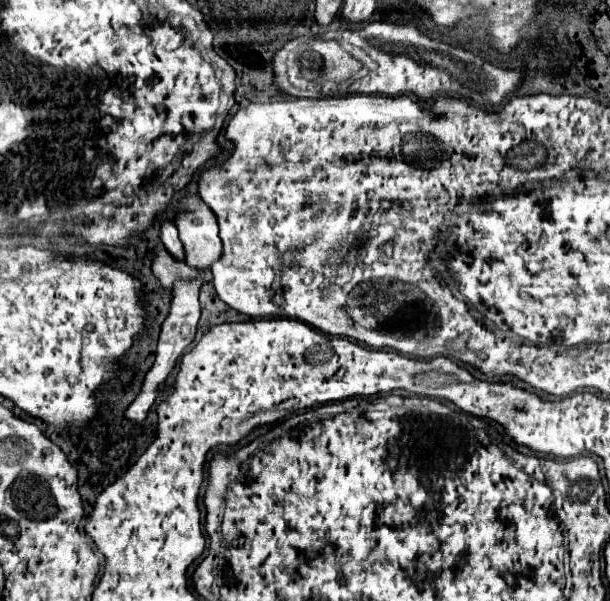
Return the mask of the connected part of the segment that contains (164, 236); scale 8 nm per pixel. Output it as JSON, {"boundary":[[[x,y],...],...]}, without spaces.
{"boundary":[[[163,222],[161,226],[161,240],[163,240],[163,246],[165,250],[175,256],[175,260],[183,260],[185,258],[185,250],[183,250],[183,244],[177,236],[177,228],[173,222]]]}

